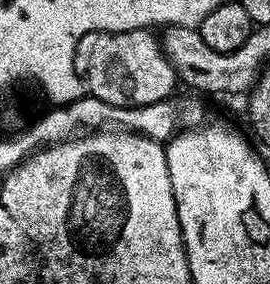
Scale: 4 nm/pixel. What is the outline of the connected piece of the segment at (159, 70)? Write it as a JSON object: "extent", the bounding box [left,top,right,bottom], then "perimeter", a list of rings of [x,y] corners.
{"extent":[74,28,178,108],"perimeter":[[[146,28],[120,32],[92,31],[79,40],[74,64],[85,91],[114,108],[137,108],[150,102],[162,102],[178,88],[178,77],[164,52],[161,37]]]}

